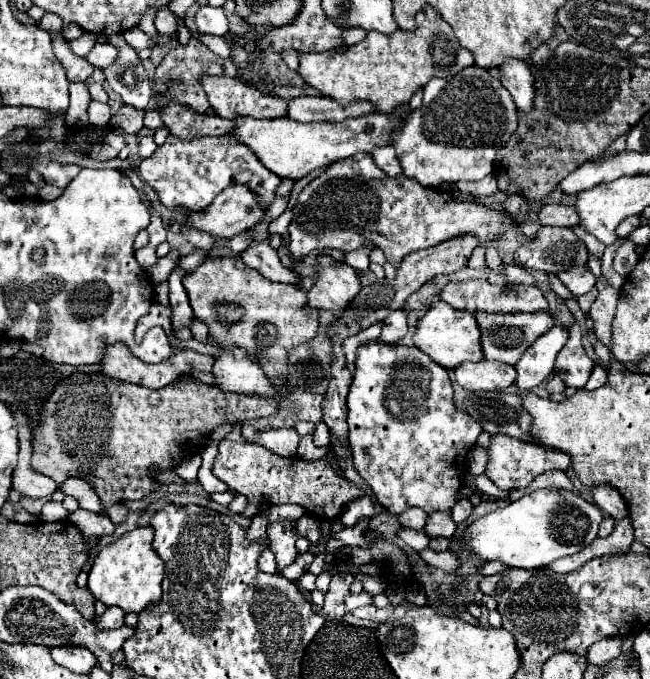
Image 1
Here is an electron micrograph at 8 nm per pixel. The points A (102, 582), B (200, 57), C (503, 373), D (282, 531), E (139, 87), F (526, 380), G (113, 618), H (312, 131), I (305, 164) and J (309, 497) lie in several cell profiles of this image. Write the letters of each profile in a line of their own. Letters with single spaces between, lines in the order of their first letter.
A
B
C
D
E
F
G
H I
J

